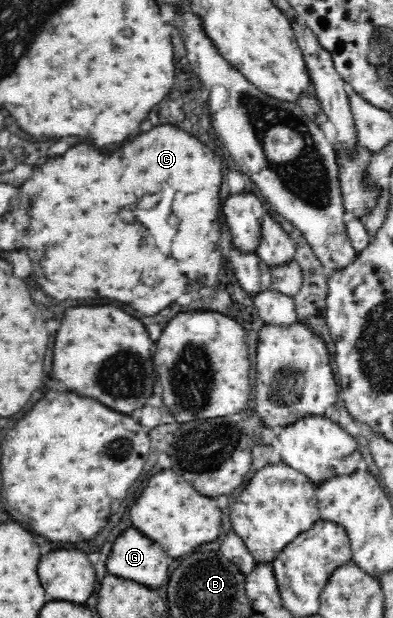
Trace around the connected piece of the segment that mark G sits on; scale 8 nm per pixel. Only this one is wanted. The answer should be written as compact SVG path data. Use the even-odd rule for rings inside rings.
M128 528L126 534L118 538L110 558L112 558L108 560L110 574L120 578L132 578L152 588L158 588L164 582L166 566L170 568L172 560L168 556L168 562L164 562L166 556L162 548L152 544L146 536L142 536L134 528Z

